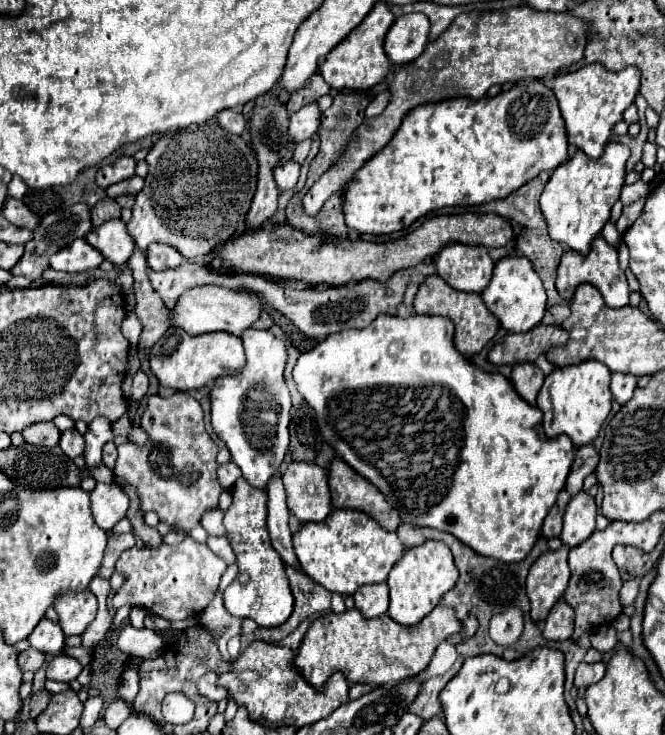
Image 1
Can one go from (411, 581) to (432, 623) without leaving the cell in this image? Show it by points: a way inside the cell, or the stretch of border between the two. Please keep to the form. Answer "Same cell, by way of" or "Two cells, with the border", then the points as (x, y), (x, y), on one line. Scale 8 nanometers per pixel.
Two cells, with the border (387, 613), (395, 622), (403, 626), (414, 626), (441, 604)

